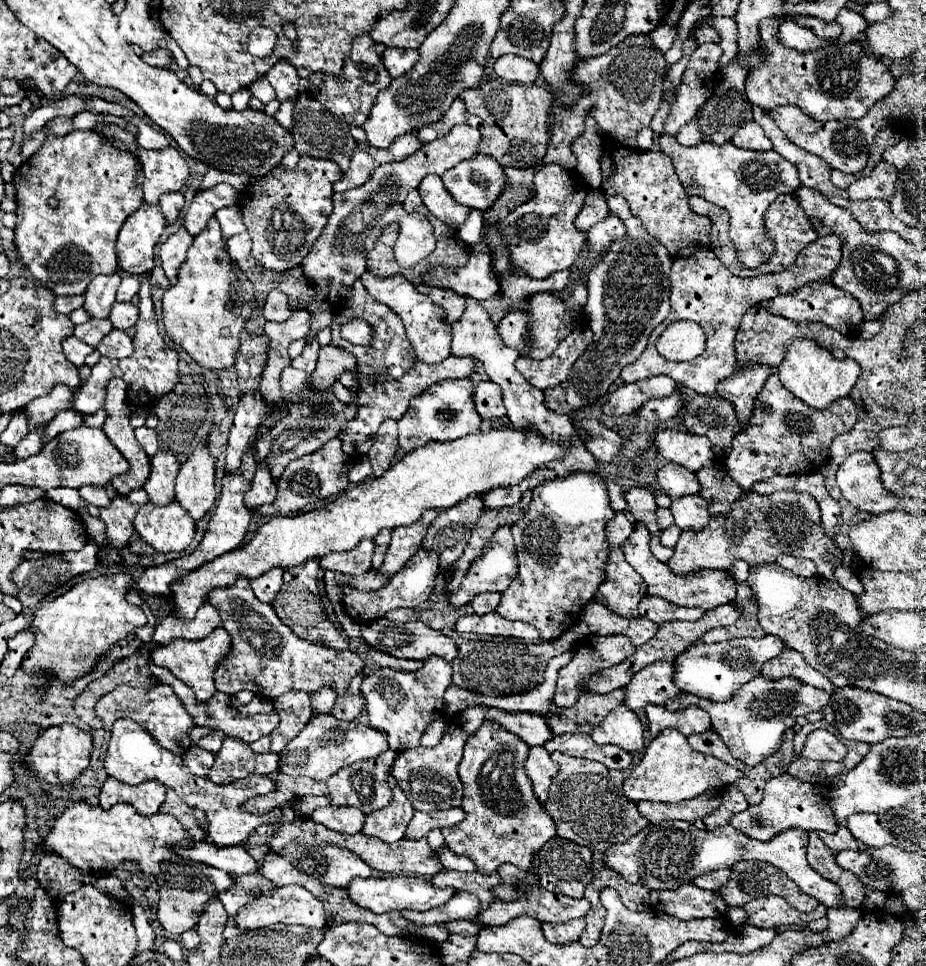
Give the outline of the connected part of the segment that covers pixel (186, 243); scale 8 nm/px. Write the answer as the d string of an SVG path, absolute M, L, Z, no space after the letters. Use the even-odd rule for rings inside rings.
M182 227L178 229L178 233L170 235L168 241L160 247L160 261L162 261L162 269L170 281L170 285L176 283L176 275L178 269L184 265L186 261L186 251L192 245L194 237Z

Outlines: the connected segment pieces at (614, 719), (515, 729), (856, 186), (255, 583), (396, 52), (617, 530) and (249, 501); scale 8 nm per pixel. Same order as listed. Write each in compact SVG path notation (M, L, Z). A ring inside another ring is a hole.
M620 705L612 713L608 713L604 721L592 729L590 735L600 745L612 743L630 753L642 751L646 747L644 745L644 725L638 719L638 715L626 705Z
M486 709L486 719L498 721L504 729L522 737L528 745L544 745L550 741L552 729L546 725L542 715L534 713L506 713L500 709Z
M880 161L874 171L848 187L852 199L892 199L896 187L896 167Z
M272 569L268 571L266 575L260 575L258 579L252 579L250 585L252 585L252 591L254 595L262 601L262 603L272 603L282 587L282 569Z
M386 49L382 53L382 63L386 71L390 73L392 79L402 77L414 63L418 61L418 51L416 49Z
M616 513L616 517L606 525L606 533L608 533L608 545L610 549L624 545L624 541L630 537L630 533L634 531L632 521L626 517L625 513Z
M260 463L258 471L254 475L252 487L244 495L244 505L250 511L256 511L260 505L268 505L268 503L274 503L274 501L276 501L276 485L272 483L268 467L264 463Z

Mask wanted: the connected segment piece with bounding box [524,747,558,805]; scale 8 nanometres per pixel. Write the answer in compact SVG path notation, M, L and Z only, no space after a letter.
M530 747L530 755L528 755L524 767L526 767L528 777L532 779L538 801L544 805L548 799L552 779L558 773L558 763L554 763L550 759L550 753L544 751L544 747Z

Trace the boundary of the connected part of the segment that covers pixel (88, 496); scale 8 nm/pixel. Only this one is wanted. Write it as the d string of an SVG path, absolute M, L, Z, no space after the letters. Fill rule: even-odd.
M86 485L82 489L78 489L80 497L86 499L90 505L102 509L102 507L108 507L110 505L110 497L108 497L108 491L102 489L102 487L94 487L94 485Z

